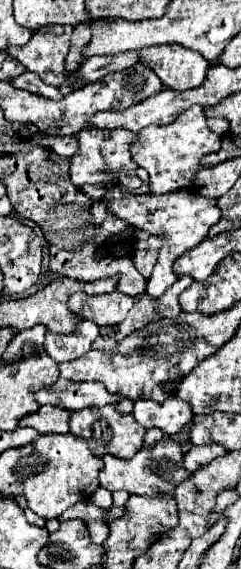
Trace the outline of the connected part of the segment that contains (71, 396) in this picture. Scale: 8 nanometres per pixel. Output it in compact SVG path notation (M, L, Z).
M59 379L53 387L41 389L35 393L39 405L55 405L69 411L81 411L85 407L99 409L103 405L115 405L117 411L129 415L133 411L133 401L125 399L123 395L111 395L101 387L101 383L85 381L73 383L69 379Z

